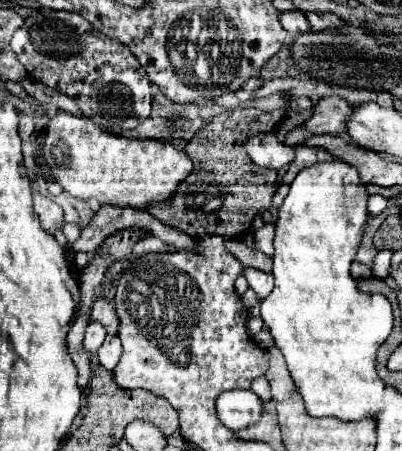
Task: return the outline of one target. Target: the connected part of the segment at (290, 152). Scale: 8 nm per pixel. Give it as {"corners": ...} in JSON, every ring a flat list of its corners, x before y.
{"corners":[[275,133,251,137,243,147,245,147,247,155,251,157,251,161,263,169,279,171,295,159,295,149,279,143]]}

